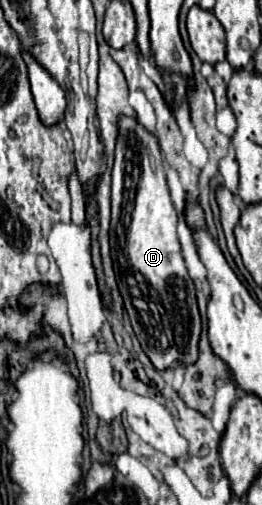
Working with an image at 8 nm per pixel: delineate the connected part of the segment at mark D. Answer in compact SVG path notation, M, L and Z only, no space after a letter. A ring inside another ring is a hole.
M121 116L117 128L109 244L125 310L143 352L157 370L165 370L179 360L193 364L197 360L201 318L195 286L187 274L175 232L177 214L167 190L159 140L131 116Z

